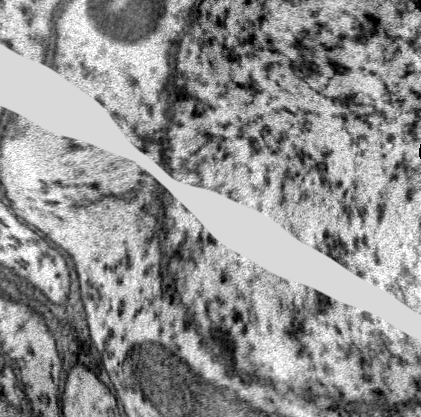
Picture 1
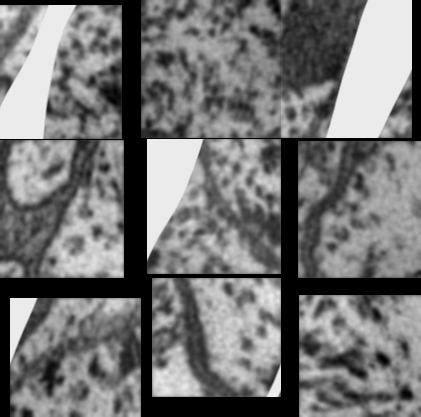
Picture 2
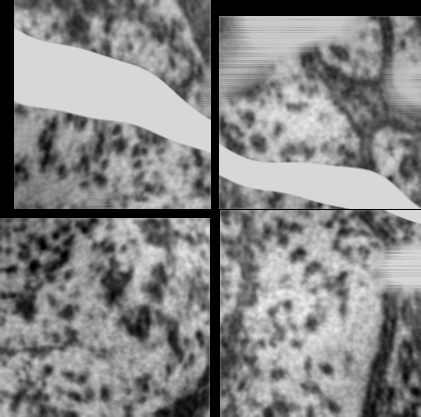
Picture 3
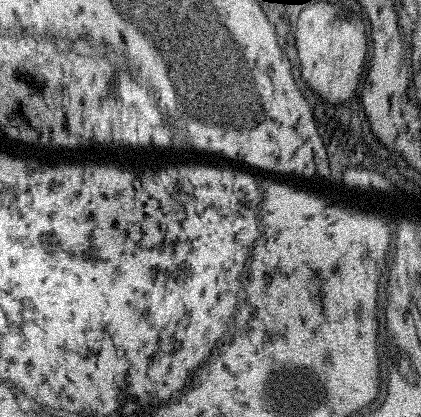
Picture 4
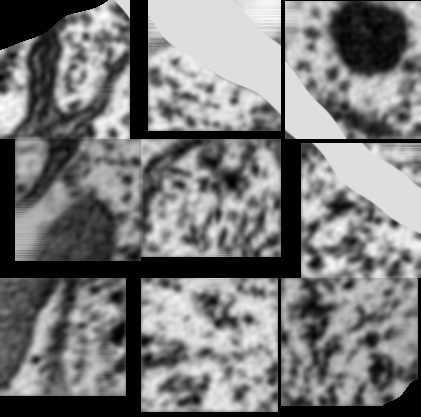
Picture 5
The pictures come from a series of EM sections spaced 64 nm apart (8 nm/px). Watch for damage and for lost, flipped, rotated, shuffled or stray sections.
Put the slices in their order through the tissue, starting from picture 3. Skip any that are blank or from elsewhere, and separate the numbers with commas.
3, 2, 4, 5, 1

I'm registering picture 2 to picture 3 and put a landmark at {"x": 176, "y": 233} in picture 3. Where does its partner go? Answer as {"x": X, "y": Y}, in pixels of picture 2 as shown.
{"x": 97, "y": 100}

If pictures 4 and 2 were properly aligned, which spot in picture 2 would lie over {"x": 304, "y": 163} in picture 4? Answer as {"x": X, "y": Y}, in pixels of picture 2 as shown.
{"x": 69, "y": 265}

